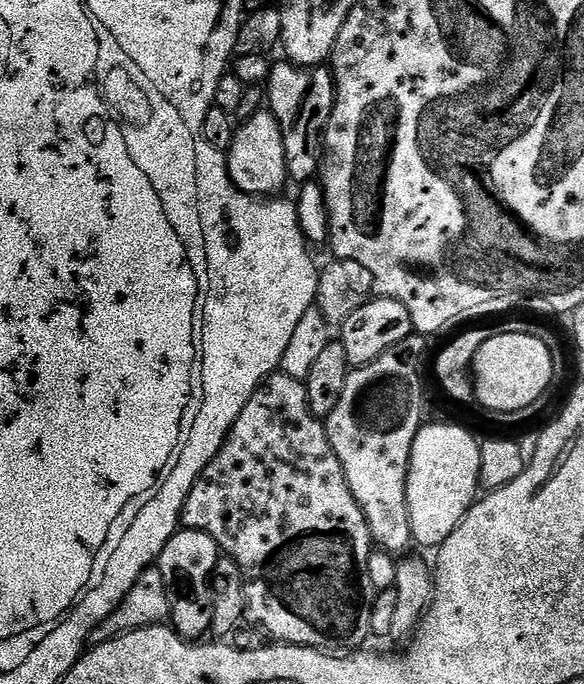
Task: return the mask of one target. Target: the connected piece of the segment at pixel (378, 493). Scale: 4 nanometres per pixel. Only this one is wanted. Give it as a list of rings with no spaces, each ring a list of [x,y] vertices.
[[[413,334],[398,342],[398,346],[374,358],[374,362],[361,368],[352,368],[342,390],[342,399],[326,417],[328,441],[338,462],[342,462],[350,494],[354,494],[366,518],[373,545],[391,554],[407,553],[411,549],[408,547],[414,544],[406,502],[406,482],[412,443],[422,427],[420,407],[424,404],[424,384],[420,381],[420,367],[424,364],[424,343],[426,340],[423,335]]]

